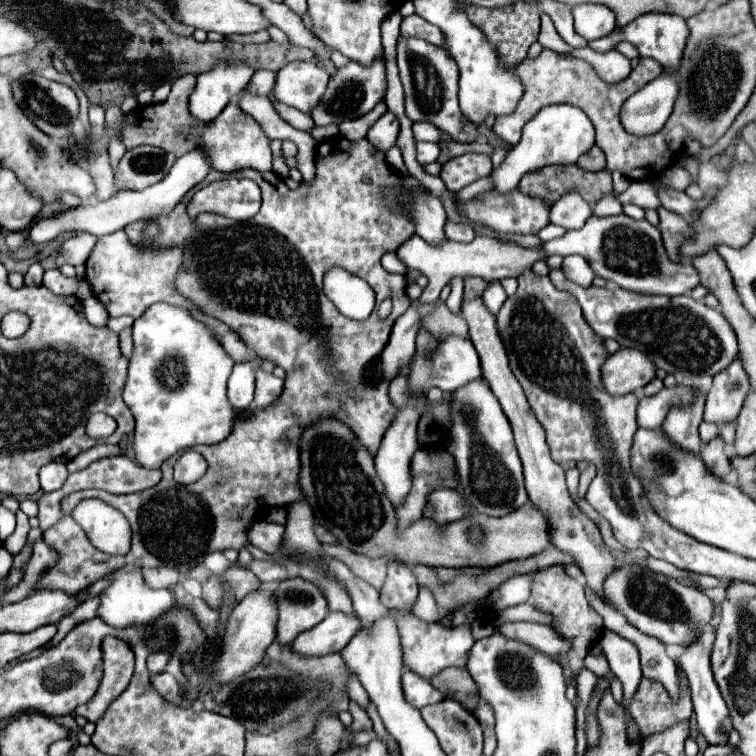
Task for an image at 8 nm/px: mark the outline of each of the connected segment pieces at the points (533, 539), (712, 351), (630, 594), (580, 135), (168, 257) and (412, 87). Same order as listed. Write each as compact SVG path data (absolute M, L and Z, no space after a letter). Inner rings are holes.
M322 417L320 421L316 421L314 425L304 429L304 433L300 437L300 485L302 485L302 491L308 495L310 505L314 507L316 521L320 525L324 525L326 529L330 529L338 537L340 543L348 543L350 549L364 553L368 557L392 555L398 561L406 563L408 567L414 567L418 563L430 565L430 567L468 567L468 565L492 567L492 565L498 565L498 563L504 563L510 559L524 559L524 557L536 555L550 541L544 515L530 503L526 503L526 507L512 511L504 517L476 515L474 519L454 521L454 523L446 525L444 529L438 529L438 525L432 519L424 517L424 519L412 523L408 529L396 531L394 507L388 501L388 497L384 497L384 483L376 475L374 457L368 453L368 449L364 449L364 445L360 445L356 433L352 433L352 429L348 429L336 417ZM472 523L480 525L480 529L482 529L482 543L478 547L474 547L468 541L468 527Z
M550 269L548 277L556 289L570 291L578 299L584 319L598 337L616 339L622 347L640 349L656 367L664 369L666 373L682 379L692 379L698 375L712 377L728 367L738 355L738 343L730 323L720 311L706 307L702 301L694 301L690 295L642 295L620 287L610 291L594 285L582 289L580 285L568 281L560 269Z
M638 565L616 569L604 583L604 595L628 619L630 625L666 645L674 643L680 647L688 647L690 641L696 641L702 635L716 609L716 603L700 589L668 579L660 573L656 575Z
M550 105L538 111L538 115L528 121L522 129L522 139L518 145L514 145L504 163L492 171L492 179L496 185L496 191L506 193L512 191L522 175L526 175L530 169L540 169L544 165L568 165L576 163L580 155L588 153L588 149L594 145L594 127L592 121L586 117L584 111L580 111L574 105Z
M116 231L110 233L108 237L100 237L86 261L86 283L92 289L92 295L106 307L110 317L122 317L122 315L130 315L134 319L142 317L144 311L154 305L154 303L170 303L176 307L184 307L190 311L190 315L204 323L206 327L212 329L214 337L224 345L224 349L234 359L235 363L243 363L259 359L257 353L252 349L248 349L242 339L232 333L230 327L226 327L222 321L212 319L204 313L200 313L188 299L184 299L182 295L178 295L172 287L174 275L182 265L182 247L176 249L166 249L166 251L148 251L148 249L138 249L134 247L124 231Z
M400 37L398 45L398 69L406 93L406 115L410 121L430 121L432 125L444 129L458 143L472 143L478 139L474 123L464 123L458 107L458 65L444 49L424 41Z

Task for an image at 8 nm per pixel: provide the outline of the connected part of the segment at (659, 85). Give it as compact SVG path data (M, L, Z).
M662 75L636 91L620 109L620 121L632 135L658 133L672 113L678 83L672 75Z

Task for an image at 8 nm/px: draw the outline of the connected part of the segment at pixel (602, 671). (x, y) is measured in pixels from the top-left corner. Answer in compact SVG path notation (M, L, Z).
M588 655L584 661L585 666L591 670L598 678L603 678L610 682L614 677L609 668L607 660L603 655L598 657Z

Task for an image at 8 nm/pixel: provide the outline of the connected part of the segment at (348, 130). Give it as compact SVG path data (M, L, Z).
M380 101L370 113L366 113L364 117L358 117L358 119L352 119L352 121L344 121L340 123L340 135L346 137L348 141L360 141L366 137L368 129L378 121L380 115L386 113L386 103Z

